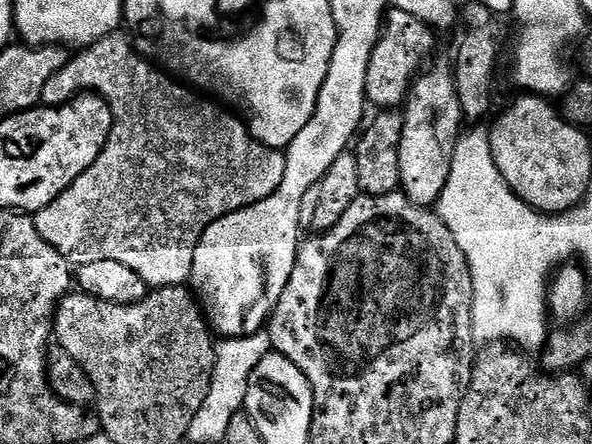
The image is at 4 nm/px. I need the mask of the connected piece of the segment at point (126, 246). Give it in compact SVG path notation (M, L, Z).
M123 32L106 34L101 40L80 49L76 53L79 54L76 58L75 55L68 57L65 68L61 68L61 72L53 72L53 76L45 83L41 99L44 107L66 106L80 92L94 92L100 98L111 103L111 117L117 124L112 125L111 138L105 144L101 156L97 156L95 163L85 172L81 172L81 176L77 176L77 180L73 180L73 184L69 184L69 188L65 188L65 192L61 192L61 196L57 196L57 200L53 200L53 204L49 204L34 215L35 227L50 246L57 248L57 252L61 252L61 256L67 258L72 267L78 268L85 264L93 264L93 260L117 260L120 264L126 264L128 268L133 268L133 272L137 272L137 276L141 276L141 280L145 280L148 287L182 286L191 277L193 256L197 252L197 244L209 228L209 224L221 220L226 214L232 214L241 208L257 204L261 200L265 200L265 196L273 196L273 192L277 192L281 180L285 180L287 155L282 150L274 150L258 142L247 129L247 123L242 117L234 118L231 115L234 113L230 109L192 92L182 81L176 80L172 75L160 69L158 65L152 64L139 53L133 45L132 39L126 33L124 34Z

